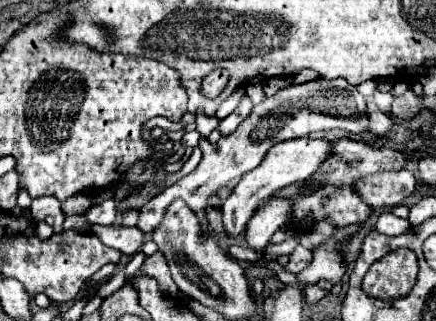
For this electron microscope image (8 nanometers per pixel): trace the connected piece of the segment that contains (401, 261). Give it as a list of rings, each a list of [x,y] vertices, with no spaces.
[[[398,248],[374,262],[362,280],[362,290],[372,298],[402,298],[418,276],[416,254],[408,248]]]

